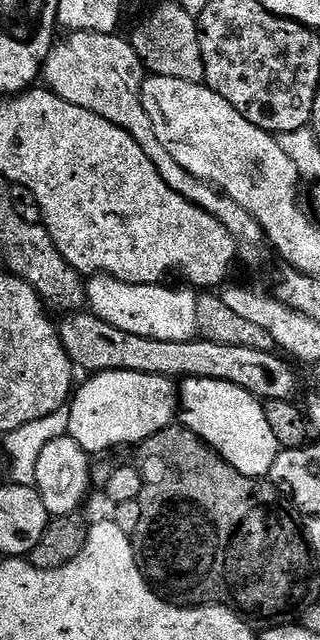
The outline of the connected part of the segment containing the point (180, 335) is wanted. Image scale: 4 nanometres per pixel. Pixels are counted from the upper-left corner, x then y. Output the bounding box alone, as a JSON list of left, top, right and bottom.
[99,283,198,341]

